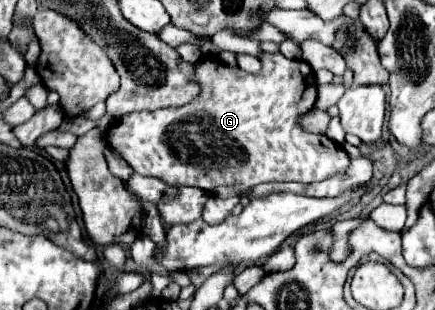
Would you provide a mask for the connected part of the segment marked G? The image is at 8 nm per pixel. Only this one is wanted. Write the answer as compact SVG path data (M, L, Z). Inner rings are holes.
M262 53L258 59L262 63L260 73L246 73L240 67L228 67L210 57L194 63L194 81L200 85L200 95L192 103L154 113L128 113L106 131L108 145L140 175L158 177L168 185L200 187L222 199L248 197L250 189L260 183L314 183L346 171L350 157L338 143L300 127L300 117L312 111L318 97L312 67L302 59L288 59L282 53Z

